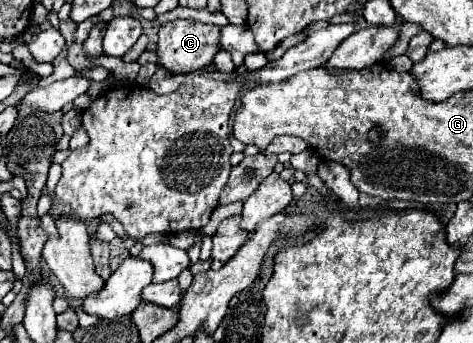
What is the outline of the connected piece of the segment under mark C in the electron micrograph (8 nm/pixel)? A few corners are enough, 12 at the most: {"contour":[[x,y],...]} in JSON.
{"contour":[[188,19],[158,31],[160,63],[172,73],[204,69],[220,51],[216,25]]}

